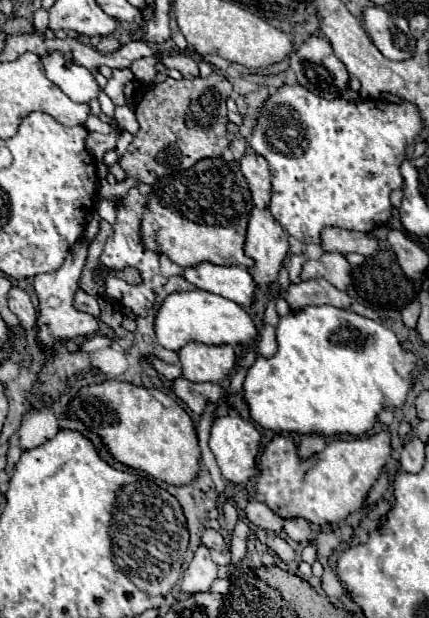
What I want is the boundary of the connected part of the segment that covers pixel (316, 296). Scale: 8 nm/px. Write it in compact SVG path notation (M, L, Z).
M326 279L290 283L286 291L286 301L292 311L308 307L308 305L324 305L324 303L336 303L346 309L352 303L352 299L344 291L338 291Z

